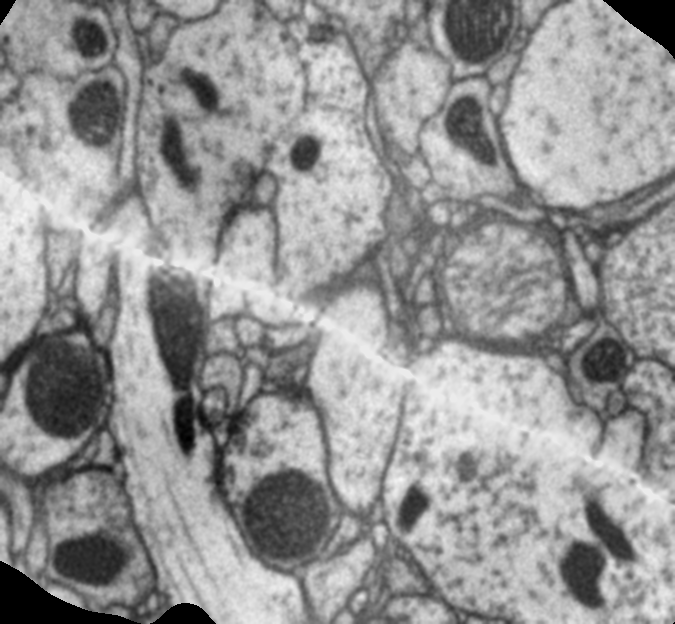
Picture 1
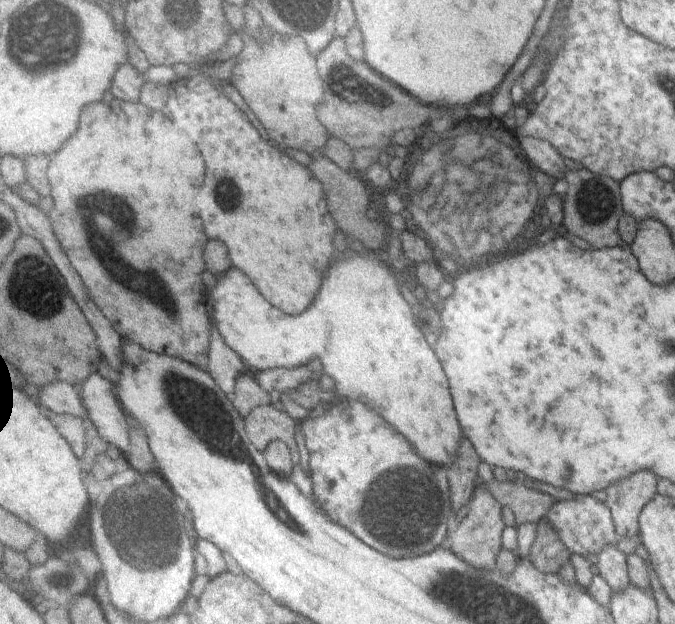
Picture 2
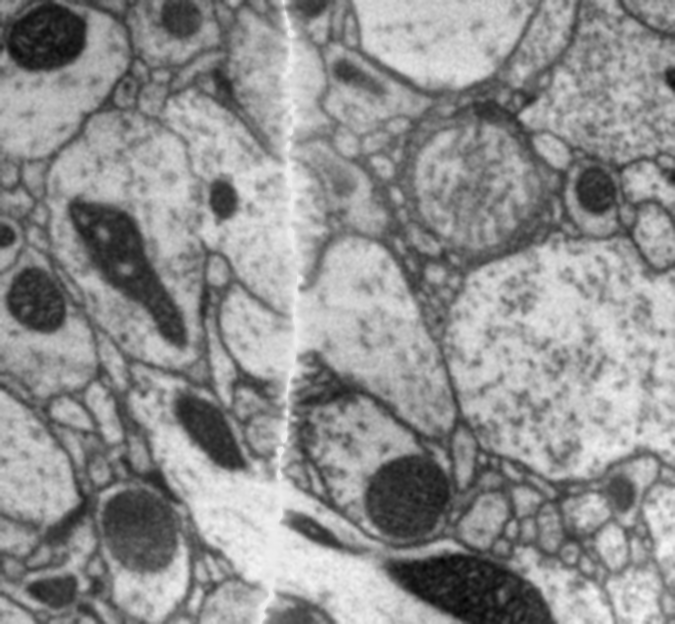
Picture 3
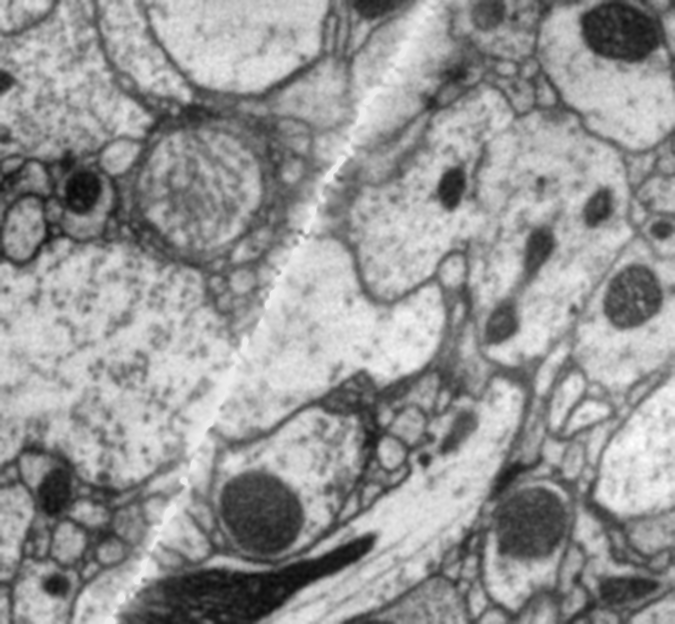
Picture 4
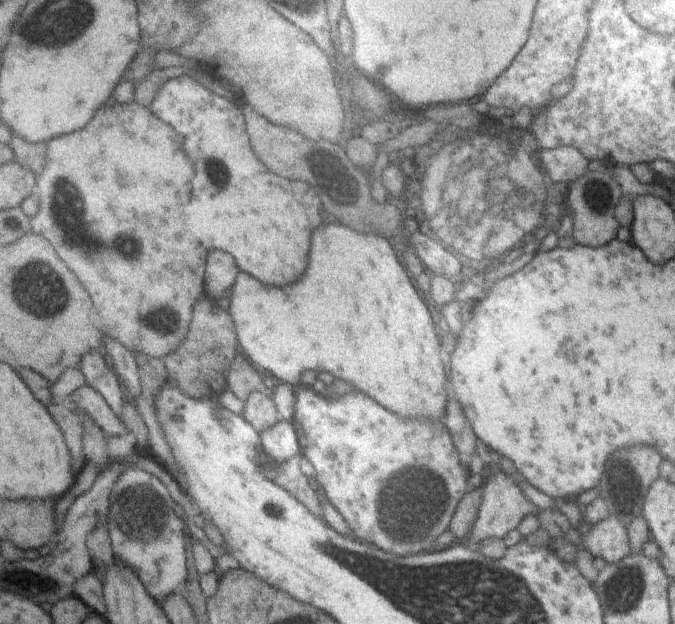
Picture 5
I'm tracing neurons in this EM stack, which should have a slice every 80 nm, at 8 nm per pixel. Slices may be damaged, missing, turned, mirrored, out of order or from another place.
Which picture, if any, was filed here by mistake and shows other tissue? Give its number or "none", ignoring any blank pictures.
none

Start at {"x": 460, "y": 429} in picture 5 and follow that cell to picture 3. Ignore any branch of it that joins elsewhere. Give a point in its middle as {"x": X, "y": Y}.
{"x": 465, "y": 446}

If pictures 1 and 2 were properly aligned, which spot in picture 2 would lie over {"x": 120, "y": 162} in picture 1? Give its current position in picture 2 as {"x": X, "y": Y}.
{"x": 82, "y": 308}

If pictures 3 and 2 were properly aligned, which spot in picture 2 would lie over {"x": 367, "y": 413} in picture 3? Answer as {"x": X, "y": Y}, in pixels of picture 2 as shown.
{"x": 366, "y": 423}

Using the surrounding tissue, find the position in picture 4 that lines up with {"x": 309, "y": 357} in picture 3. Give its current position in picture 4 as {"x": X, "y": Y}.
{"x": 358, "y": 373}

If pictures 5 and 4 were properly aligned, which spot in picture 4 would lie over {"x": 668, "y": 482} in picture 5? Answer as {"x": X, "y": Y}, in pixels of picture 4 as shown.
{"x": 9, "y": 476}

